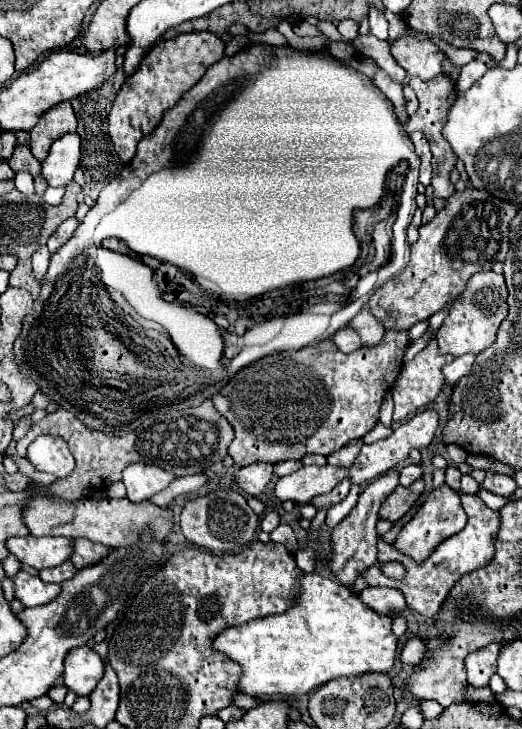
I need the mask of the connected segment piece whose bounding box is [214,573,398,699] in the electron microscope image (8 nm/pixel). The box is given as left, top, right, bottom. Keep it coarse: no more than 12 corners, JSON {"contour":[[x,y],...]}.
{"contour":[[304,575],[282,615],[214,649],[240,691],[298,697],[388,673],[398,637],[338,581]]}

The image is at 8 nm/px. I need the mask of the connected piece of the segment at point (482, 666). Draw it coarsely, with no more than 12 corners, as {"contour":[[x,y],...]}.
{"contour":[[502,643],[470,653],[464,659],[468,683],[486,687],[496,673]]}

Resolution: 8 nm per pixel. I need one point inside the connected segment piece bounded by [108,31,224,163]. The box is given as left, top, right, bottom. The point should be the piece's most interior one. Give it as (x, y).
(173, 66)

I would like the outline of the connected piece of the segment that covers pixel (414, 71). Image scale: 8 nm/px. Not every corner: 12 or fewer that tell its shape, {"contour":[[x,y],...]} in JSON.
{"contour":[[400,37],[392,57],[408,75],[430,81],[444,53],[428,39]]}

